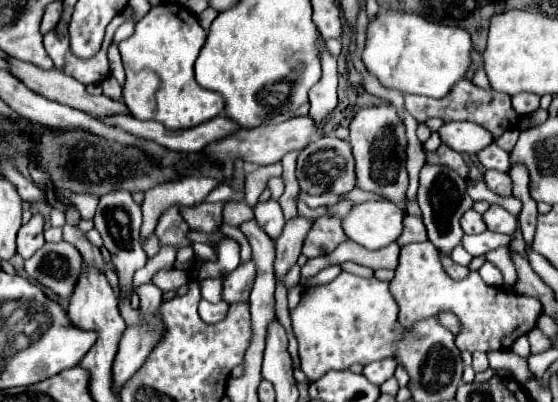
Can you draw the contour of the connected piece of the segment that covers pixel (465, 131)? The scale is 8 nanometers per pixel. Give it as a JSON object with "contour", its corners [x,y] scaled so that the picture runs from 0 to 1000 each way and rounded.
{"contour":[[[803,303],[785,323],[796,358],[824,383],[857,383],[885,353],[882,328],[846,303]]]}

